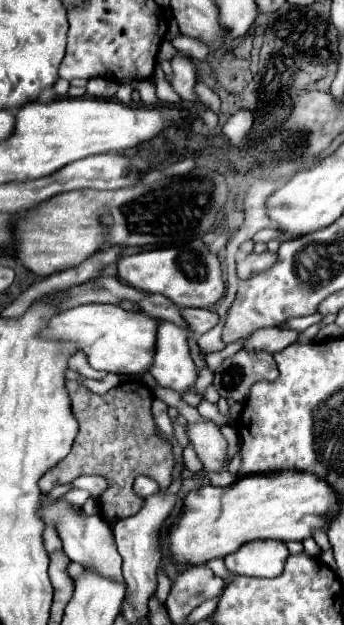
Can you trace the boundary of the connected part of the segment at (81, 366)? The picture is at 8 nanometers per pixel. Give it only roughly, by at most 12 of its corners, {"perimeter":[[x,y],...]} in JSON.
{"perimeter":[[81,352],[69,358],[67,368],[85,378],[103,380],[107,372],[97,372]]}

